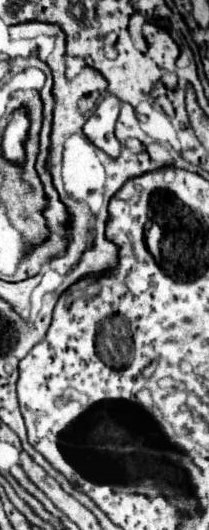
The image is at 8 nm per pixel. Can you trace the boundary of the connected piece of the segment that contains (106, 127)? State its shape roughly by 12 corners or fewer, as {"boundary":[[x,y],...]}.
{"boundary":[[110,94],[84,124],[88,140],[110,156],[120,142],[114,124],[120,100]]}

